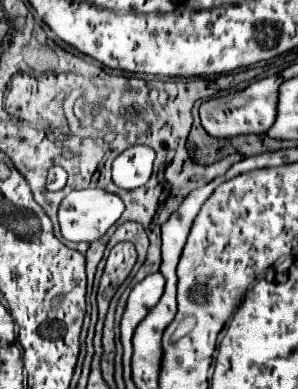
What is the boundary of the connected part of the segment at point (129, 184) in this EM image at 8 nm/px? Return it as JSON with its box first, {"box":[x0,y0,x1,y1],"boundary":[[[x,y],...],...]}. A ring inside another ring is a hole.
{"box":[113,145,155,191],"boundary":[[[145,145],[125,149],[113,161],[113,183],[125,191],[145,185],[153,172],[155,156],[154,150]]]}

